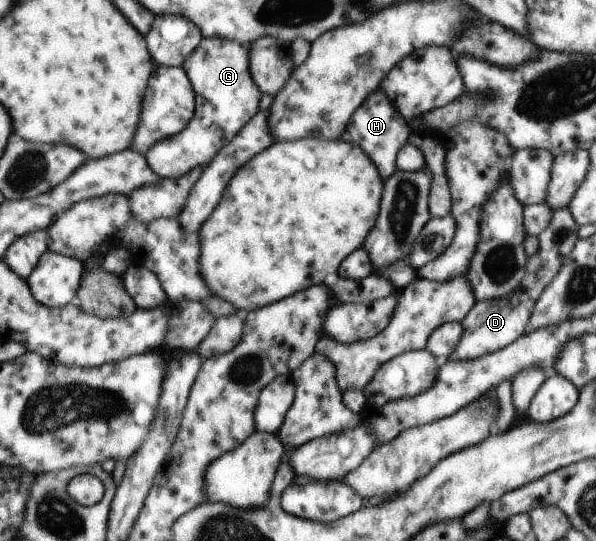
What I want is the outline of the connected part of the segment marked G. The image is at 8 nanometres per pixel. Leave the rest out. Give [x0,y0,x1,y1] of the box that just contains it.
[144,38,262,178]

